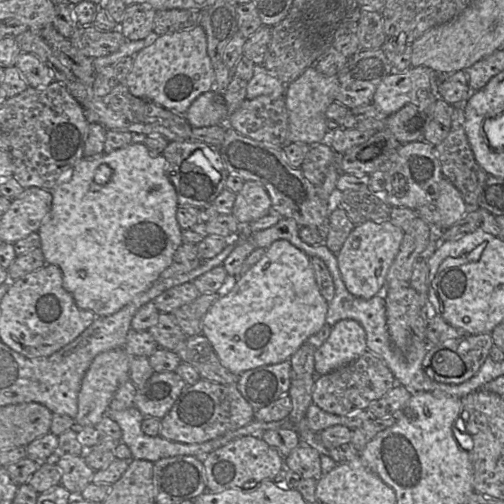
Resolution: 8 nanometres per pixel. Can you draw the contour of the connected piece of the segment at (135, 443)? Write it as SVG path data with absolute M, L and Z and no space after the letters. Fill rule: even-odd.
M132 406L130 408L121 411L109 411L108 408L107 414L110 416L112 420L117 422L118 425L120 426L122 430L121 442L123 442L125 445L128 446L128 448L132 453L133 458L135 460L151 461L152 463L155 463L160 459L173 457L173 456L191 455L197 458L203 458L207 456L209 453L211 453L212 451L219 449L220 447L228 444L230 441L234 439L244 437L244 436L262 436L263 433L263 431L261 431L262 429L268 429L268 428L295 429L293 424L288 419L288 417L283 420L274 421L274 422L261 422L254 419L249 424L241 428L238 428L236 430L227 432L224 435L219 436L213 440L209 440L207 442L203 442L200 444L184 444L180 442L167 440L159 435L158 436L146 435L141 428L145 416L135 406Z

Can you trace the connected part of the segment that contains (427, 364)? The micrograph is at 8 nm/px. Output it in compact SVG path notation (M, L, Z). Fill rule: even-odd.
M491 333L466 335L463 338L450 340L433 346L423 360L423 369L426 375L439 383L461 384L472 378L481 368L490 354L494 342ZM441 349L447 349L460 356L465 364L465 372L458 377L446 377L435 372L432 367L432 358Z

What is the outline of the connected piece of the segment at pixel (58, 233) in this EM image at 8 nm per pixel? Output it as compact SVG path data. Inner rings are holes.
M130 143L111 153L102 153L94 157L82 157L72 168L64 172L57 180L56 186L51 190L52 207L45 221L40 226L38 233L40 245L46 264L57 265L62 271L63 287L72 295L76 305L80 309L91 310L97 316L109 316L126 306L132 299L148 290L168 268L174 258L174 254L183 244L182 228L180 227L176 213L179 207L178 197L174 185L166 174L167 160L163 154L153 155L145 143Z

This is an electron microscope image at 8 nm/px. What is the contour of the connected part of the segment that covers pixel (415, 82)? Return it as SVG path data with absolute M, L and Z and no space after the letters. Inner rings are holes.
M410 67L406 71L391 71L378 85L372 104L386 115L400 110L418 97L419 91L430 91L430 68Z

